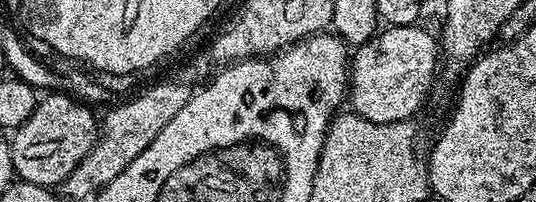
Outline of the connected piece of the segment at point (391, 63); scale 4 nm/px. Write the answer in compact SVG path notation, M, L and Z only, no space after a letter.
M417 23L415 25L390 25L381 28L377 32L376 36L371 41L367 41L366 44L359 46L351 54L350 57L350 84L348 87L347 96L350 98L350 109L351 112L356 113L362 119L370 119L370 123L398 123L399 121L410 121L413 120L417 115L416 112L424 105L424 100L428 97L428 92L432 89L432 80L436 77L436 56L439 58L442 53L441 46L423 29L423 24Z

